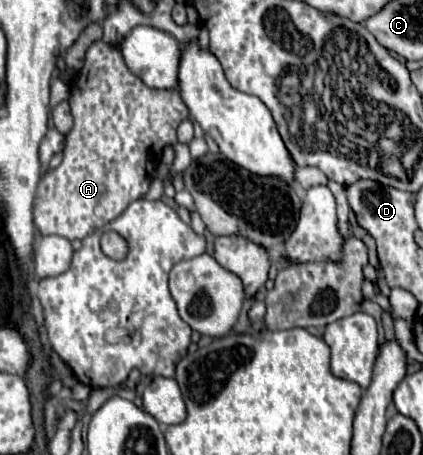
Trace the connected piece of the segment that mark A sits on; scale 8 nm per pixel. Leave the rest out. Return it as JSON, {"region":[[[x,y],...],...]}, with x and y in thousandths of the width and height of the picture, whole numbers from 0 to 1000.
{"region":[[[246,88],[222,92],[203,114],[203,136],[170,189],[165,237],[175,281],[156,295],[151,352],[132,374],[118,374],[90,404],[80,435],[80,492],[113,519],[137,514],[161,527],[194,527],[251,488],[270,484],[288,462],[350,422],[359,378],[378,360],[383,330],[416,316],[416,281],[444,259],[444,237],[416,198],[350,193],[322,163],[312,163],[288,127],[279,101]]]}

